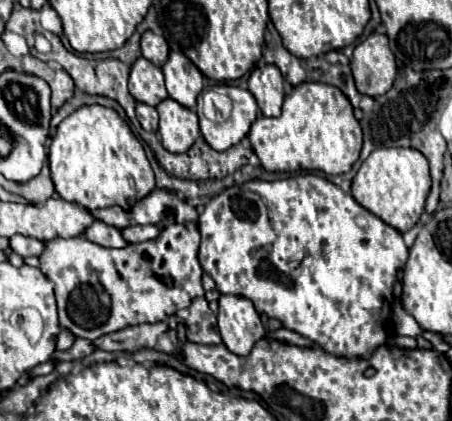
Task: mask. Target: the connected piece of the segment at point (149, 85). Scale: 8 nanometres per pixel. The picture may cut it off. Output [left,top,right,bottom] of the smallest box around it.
[129,57,167,105]

